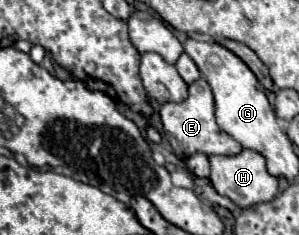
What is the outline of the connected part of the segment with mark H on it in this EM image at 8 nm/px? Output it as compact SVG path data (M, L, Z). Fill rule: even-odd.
M242 150L236 156L210 156L210 182L218 190L218 194L228 196L240 208L268 202L278 192L278 180L268 174L264 156L254 150Z

